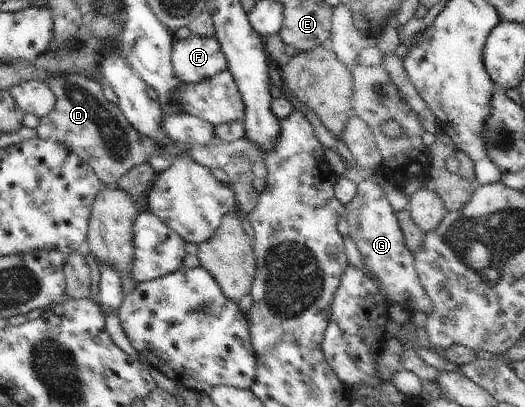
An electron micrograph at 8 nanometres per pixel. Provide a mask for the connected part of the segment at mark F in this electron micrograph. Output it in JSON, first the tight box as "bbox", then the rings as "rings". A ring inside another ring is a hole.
{"bbox":[172,34,227,84],"rings":[[[191,34],[172,46],[172,67],[184,83],[197,84],[227,69],[227,61],[215,37]]]}

